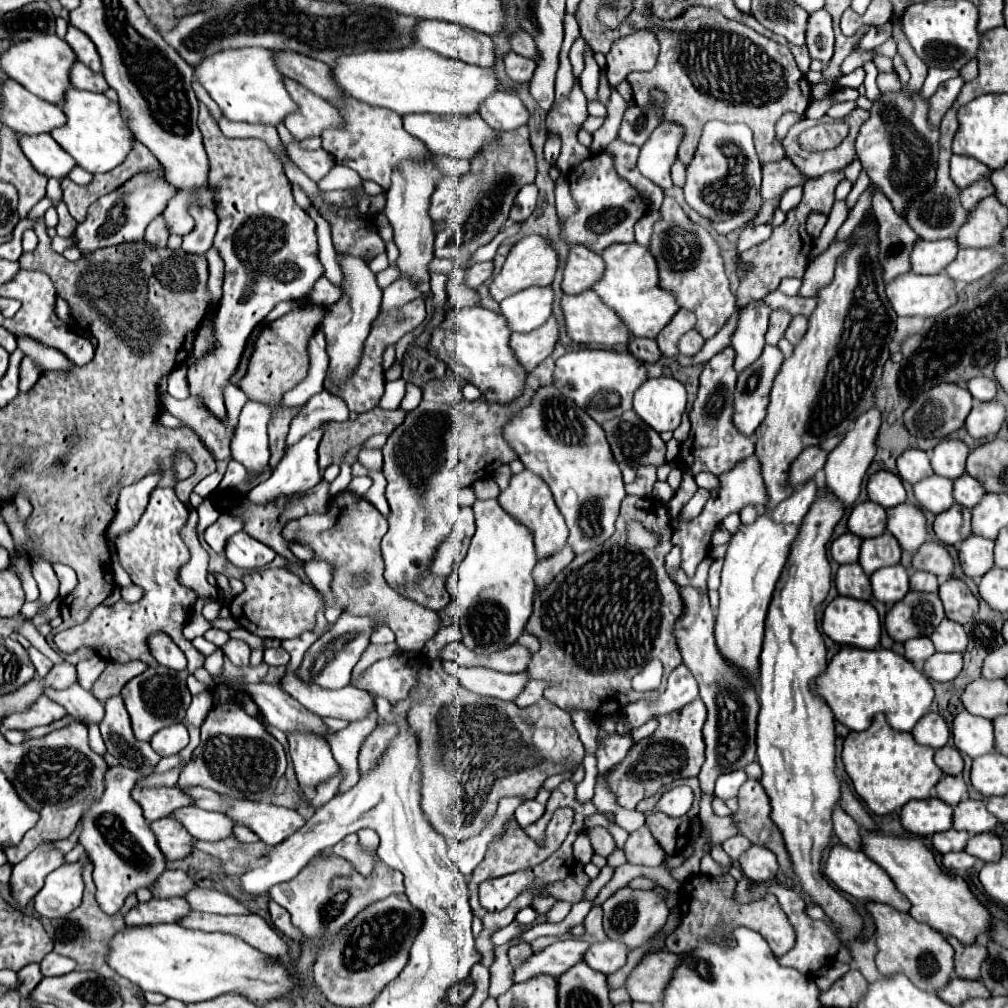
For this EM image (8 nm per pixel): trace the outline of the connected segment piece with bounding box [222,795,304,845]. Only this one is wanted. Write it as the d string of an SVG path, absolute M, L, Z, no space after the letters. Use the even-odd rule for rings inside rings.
M222 795L228 803L228 817L236 825L246 825L266 845L276 845L304 825L304 819L296 809L280 807L274 803L252 803L248 799L232 799Z

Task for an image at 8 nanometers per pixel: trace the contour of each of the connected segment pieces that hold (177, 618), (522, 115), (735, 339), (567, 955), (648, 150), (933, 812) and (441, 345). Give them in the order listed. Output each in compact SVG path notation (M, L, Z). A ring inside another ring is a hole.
M156 487L150 495L150 503L138 521L136 527L116 537L114 547L116 555L120 559L120 565L130 575L132 583L142 587L144 595L138 603L128 605L124 601L118 601L114 607L96 607L92 615L88 617L88 623L76 625L72 629L60 631L54 635L54 643L60 651L72 653L82 645L92 647L102 659L106 661L146 661L148 665L154 663L154 657L148 653L146 637L154 631L164 631L172 637L172 641L186 653L188 657L188 671L194 673L198 667L204 665L204 655L200 655L190 641L182 637L182 629L186 625L186 619L192 611L194 593L184 589L176 581L176 573L182 565L190 561L190 549L184 543L180 531L188 523L188 507L180 501L172 487Z
M506 91L492 93L484 103L480 103L478 113L496 131L512 131L528 121L528 109L516 95Z
M752 301L744 309L740 309L740 321L732 335L732 349L736 351L736 373L744 371L744 367L752 365L762 355L768 315L770 307L766 307L762 301Z
M564 939L548 945L540 953L532 953L520 967L514 969L514 983L528 981L536 975L552 975L560 977L566 969L570 969L574 963L582 961L586 949L590 945L582 939Z
M662 123L654 129L650 139L640 149L640 157L638 157L640 173L644 177L652 179L662 189L672 187L670 167L676 159L680 141L682 141L682 127Z
M938 797L908 801L900 813L906 831L926 837L948 831L952 827L952 807Z
M480 305L476 307L464 307L464 309L448 309L444 315L444 321L440 325L434 325L430 329L430 353L444 361L454 373L458 373L468 383L476 385L482 395L496 403L508 403L516 395L520 395L526 373L512 355L512 349L508 347L510 341L510 329L500 313L494 313L490 309L484 309Z

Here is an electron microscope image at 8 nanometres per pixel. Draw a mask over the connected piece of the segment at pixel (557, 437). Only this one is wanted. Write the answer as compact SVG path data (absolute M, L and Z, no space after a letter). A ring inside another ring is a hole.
M554 385L540 387L530 405L520 409L504 425L504 439L516 451L524 467L540 475L566 519L570 529L568 543L574 553L584 553L602 545L614 533L614 521L622 499L626 497L618 463L612 457L604 429L564 397Z

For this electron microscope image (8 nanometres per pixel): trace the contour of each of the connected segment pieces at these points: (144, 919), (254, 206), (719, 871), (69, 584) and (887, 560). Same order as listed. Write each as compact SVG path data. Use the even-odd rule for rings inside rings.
M180 897L176 899L150 899L148 903L138 903L124 915L126 925L154 925L154 923L174 923L190 911L188 903Z
M200 103L200 117L202 117L204 147L210 153L210 163L212 163L212 189L214 189L216 215L220 219L218 239L214 241L214 247L218 249L226 267L224 267L224 295L212 317L212 335L216 339L216 347L188 367L186 379L190 387L190 397L200 399L216 419L226 421L222 387L236 371L248 335L280 301L296 301L306 297L312 291L316 279L322 277L324 269L318 261L314 223L308 217L308 213L300 209L298 203L294 201L290 191L290 181L286 179L278 157L260 139L224 137L222 131L218 129L218 123L210 117L204 103Z
M704 855L702 863L700 863L700 873L710 875L710 877L720 877L720 875L726 875L728 869L722 867L722 865L718 865L710 855Z
M56 563L54 565L54 571L56 571L56 575L58 575L58 579L60 579L60 597L64 599L68 593L72 593L74 591L74 587L76 587L76 573L74 573L74 569L70 569L68 565L60 565L60 563Z
M884 533L880 537L864 539L860 547L860 561L866 575L872 575L876 569L886 567L886 565L896 565L900 563L900 545L898 541Z

